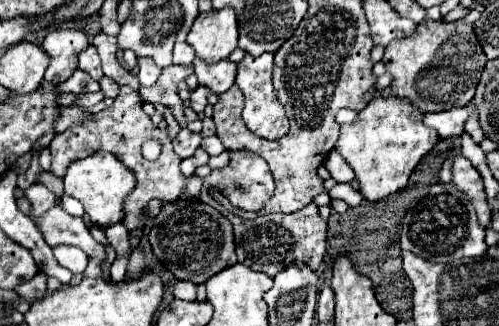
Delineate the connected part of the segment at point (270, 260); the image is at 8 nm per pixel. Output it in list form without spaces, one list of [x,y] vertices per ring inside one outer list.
[[[314,202],[294,214],[268,214],[268,216],[258,216],[254,220],[242,220],[238,216],[228,216],[228,218],[232,220],[234,228],[238,262],[252,270],[276,276],[280,270],[296,262],[308,262],[308,266],[316,270],[324,258],[328,224],[318,214],[318,206]]]

